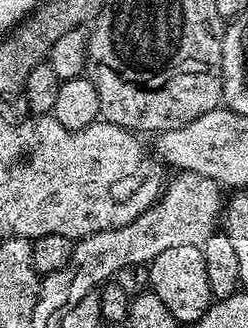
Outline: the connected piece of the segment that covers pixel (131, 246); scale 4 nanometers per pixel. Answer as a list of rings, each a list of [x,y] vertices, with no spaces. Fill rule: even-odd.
[[[179,171],[167,183],[167,192],[160,194],[155,200],[155,204],[145,209],[129,225],[114,227],[108,231],[94,231],[92,235],[86,235],[84,239],[78,240],[73,249],[73,257],[69,257],[69,265],[63,271],[58,271],[46,276],[42,280],[39,288],[40,300],[46,299],[67,299],[74,301],[85,297],[90,291],[96,290],[97,285],[110,280],[122,267],[137,265],[138,263],[150,264],[151,260],[156,259],[165,249],[173,249],[176,245],[193,245],[202,247],[203,242],[209,236],[216,234],[218,225],[221,223],[221,212],[225,207],[225,195],[221,190],[220,184],[214,183],[209,177],[201,177],[192,171]]]

